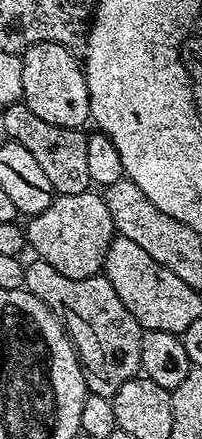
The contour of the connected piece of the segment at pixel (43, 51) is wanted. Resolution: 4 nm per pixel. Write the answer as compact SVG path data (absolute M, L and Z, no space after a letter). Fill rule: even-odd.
M40 42L31 44L20 51L21 76L23 92L21 97L27 108L39 116L39 120L47 120L47 124L55 124L59 128L80 130L90 121L89 95L85 92L85 72L80 61L73 59L74 51L67 46Z

